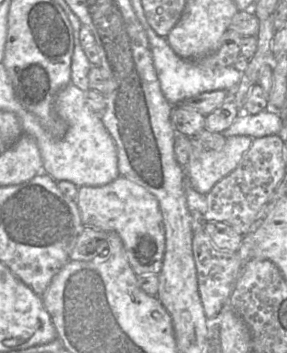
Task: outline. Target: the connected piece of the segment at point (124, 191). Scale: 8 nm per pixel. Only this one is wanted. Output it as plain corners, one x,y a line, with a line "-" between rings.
119,176
109,184
95,187
79,187
76,196
82,223
85,227
92,227
104,232
116,232
122,239
127,259
137,276
158,275
163,266
165,253
165,228
158,200
144,187

